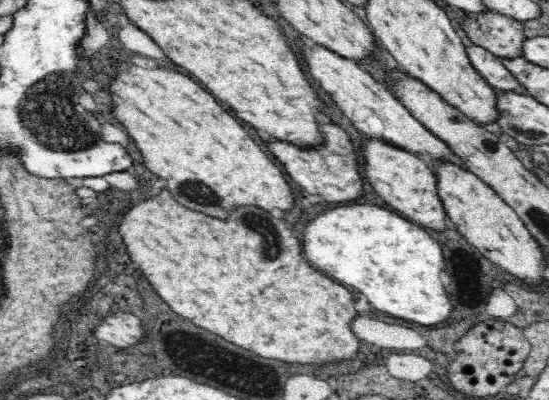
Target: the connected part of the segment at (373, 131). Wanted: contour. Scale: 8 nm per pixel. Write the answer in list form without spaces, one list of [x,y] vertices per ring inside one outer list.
[[[301,37],[297,42],[299,54],[303,62],[307,64],[309,74],[321,84],[325,92],[331,94],[333,102],[336,102],[343,114],[349,118],[354,127],[363,132],[368,138],[381,139],[390,145],[409,151],[414,155],[426,160],[449,161],[455,165],[462,162],[458,156],[452,153],[446,142],[439,140],[432,132],[429,132],[408,110],[394,93],[385,85],[375,80],[371,73],[368,73],[364,66],[357,61],[338,56],[317,43]]]

